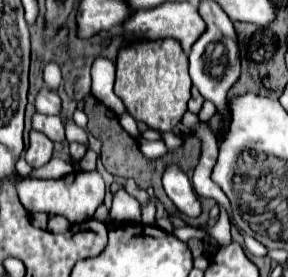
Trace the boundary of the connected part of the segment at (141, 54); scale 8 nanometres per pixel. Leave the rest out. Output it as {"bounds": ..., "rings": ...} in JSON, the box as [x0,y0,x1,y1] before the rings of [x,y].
{"bounds":[114,40,192,132],"rings":[[[140,40],[120,48],[114,92],[122,98],[128,114],[134,120],[144,122],[152,130],[170,132],[188,110],[186,104],[190,100],[190,88],[192,82],[188,76],[188,56],[182,52],[176,40]]]}

